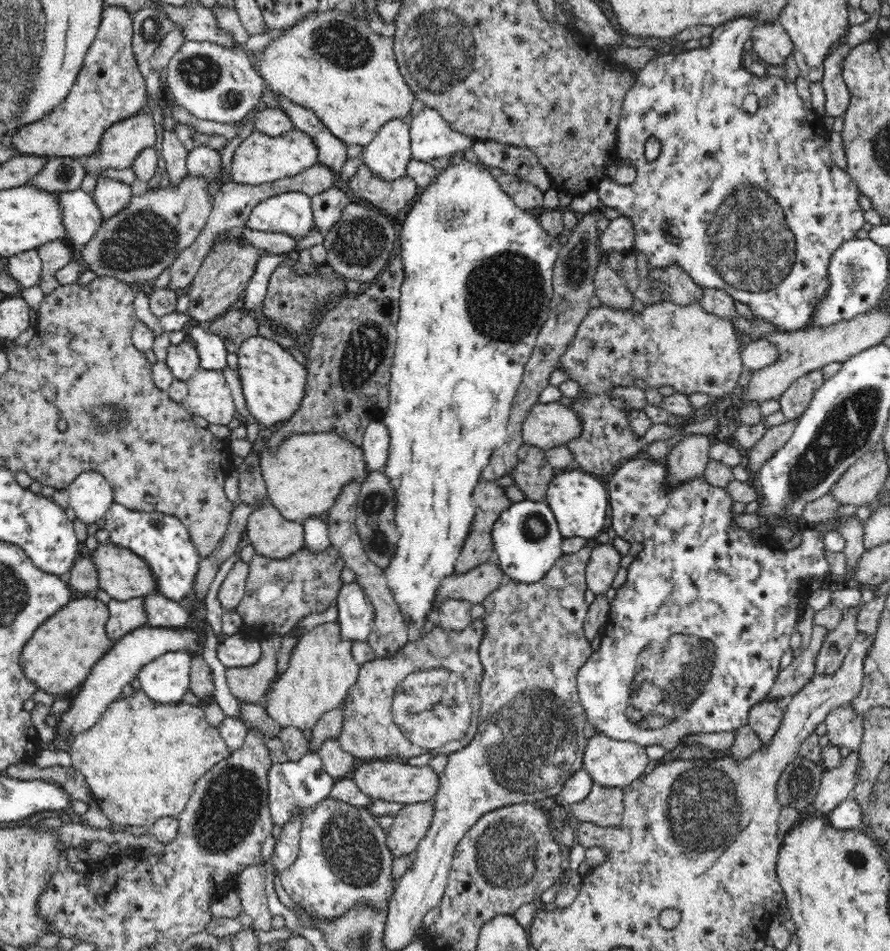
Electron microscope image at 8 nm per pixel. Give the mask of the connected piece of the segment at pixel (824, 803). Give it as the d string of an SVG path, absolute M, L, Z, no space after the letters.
M857 751L842 757L836 768L826 770L813 802L815 813L827 816L838 804L852 798L852 792L860 775L861 758Z

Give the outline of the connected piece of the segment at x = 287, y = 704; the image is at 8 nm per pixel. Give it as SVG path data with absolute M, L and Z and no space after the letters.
M337 622L315 626L304 632L294 644L284 672L276 674L269 682L269 688L262 700L268 716L274 719L280 729L314 728L325 712L338 708L347 698L349 689L357 681L359 665L352 657L352 641L340 636Z

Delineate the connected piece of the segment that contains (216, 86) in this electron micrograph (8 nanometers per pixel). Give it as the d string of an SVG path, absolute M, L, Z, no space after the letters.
M277 29L265 34L251 35L245 43L234 47L216 45L207 41L185 41L164 69L167 95L186 109L191 116L200 120L226 122L228 124L242 122L245 116L260 106L260 98L262 98L262 92L264 92L264 79L252 67L248 53L262 52L264 47L274 38L280 37L282 32L282 29Z

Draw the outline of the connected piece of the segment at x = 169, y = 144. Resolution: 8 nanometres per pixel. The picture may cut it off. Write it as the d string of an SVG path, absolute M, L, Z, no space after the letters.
M174 128L164 129L162 136L162 158L165 160L170 182L178 184L188 172L186 168L188 149L181 143Z

